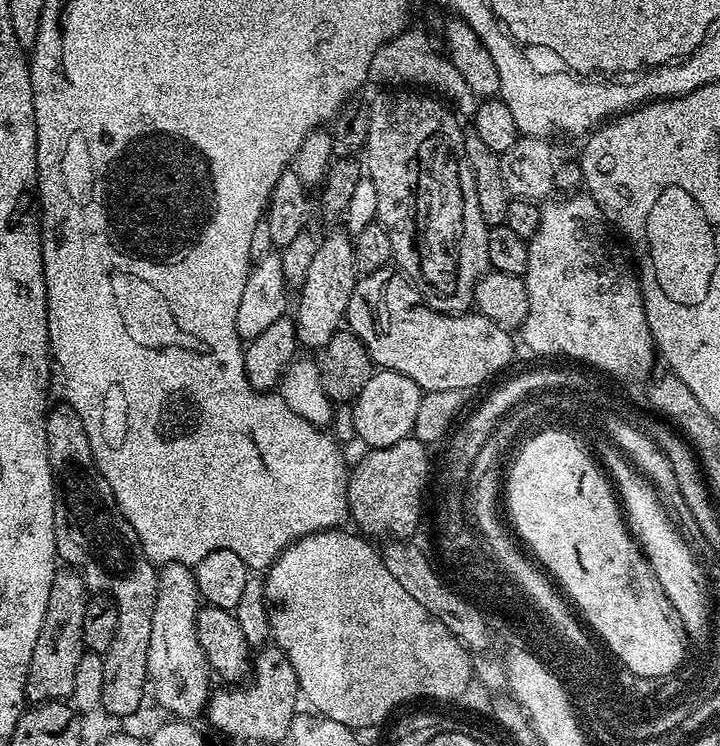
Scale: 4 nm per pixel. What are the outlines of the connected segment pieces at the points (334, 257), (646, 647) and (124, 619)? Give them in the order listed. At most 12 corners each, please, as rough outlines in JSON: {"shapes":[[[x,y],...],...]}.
{"shapes":[[[323,237],[294,304],[296,338],[327,349],[357,279],[353,237]],[[539,436],[515,535],[631,675],[684,623],[593,453]],[[49,407],[56,555],[107,594],[101,709],[149,687],[157,565],[116,507],[82,418]]]}

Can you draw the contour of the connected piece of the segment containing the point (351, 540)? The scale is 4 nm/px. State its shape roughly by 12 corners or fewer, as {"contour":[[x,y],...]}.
{"contour":[[295,540],[267,569],[275,647],[361,730],[466,678],[377,545]]}

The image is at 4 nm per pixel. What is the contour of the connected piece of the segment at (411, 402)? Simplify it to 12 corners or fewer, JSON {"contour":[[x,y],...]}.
{"contour":[[373,371],[351,405],[369,449],[412,435],[421,391],[406,374]]}

